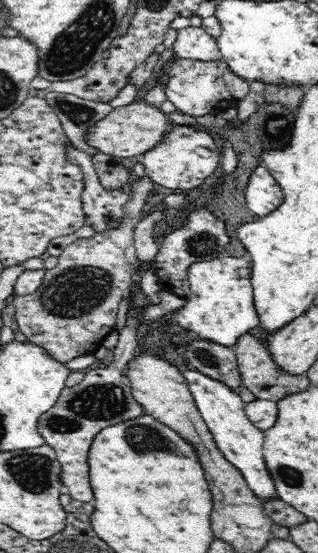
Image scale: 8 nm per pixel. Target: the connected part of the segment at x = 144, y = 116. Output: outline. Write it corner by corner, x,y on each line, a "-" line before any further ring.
144,100
115,108
109,116
105,116
99,122
95,122
85,133
86,143
97,149
99,153
111,157
123,159
136,155
142,156
149,150
155,150
155,145
158,145
174,126
163,111
159,111
159,109

